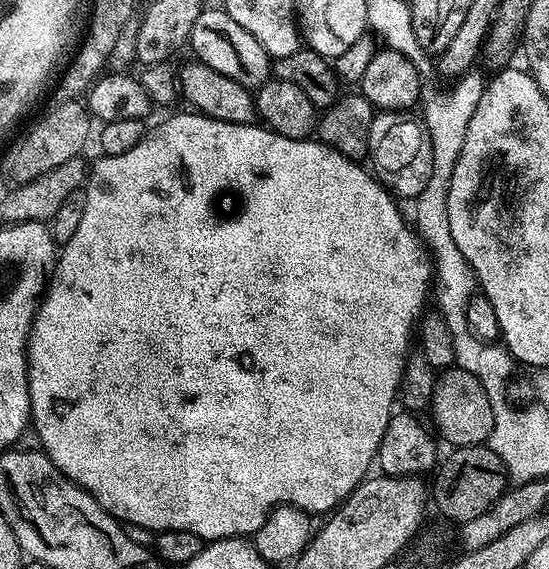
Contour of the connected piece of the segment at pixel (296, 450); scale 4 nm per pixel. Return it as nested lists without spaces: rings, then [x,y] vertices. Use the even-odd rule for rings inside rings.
[[[198,112],[190,113],[175,114],[172,118],[165,119],[152,134],[151,131],[144,133],[141,144],[137,144],[137,148],[129,148],[129,152],[121,152],[121,156],[112,154],[99,156],[95,163],[90,163],[85,181],[85,213],[81,216],[81,224],[77,232],[73,232],[73,240],[62,243],[58,251],[55,268],[51,271],[47,289],[31,324],[31,334],[27,337],[30,425],[33,430],[35,426],[35,434],[40,442],[38,445],[43,453],[49,456],[49,460],[53,460],[55,467],[69,480],[77,483],[81,489],[90,492],[97,500],[97,504],[101,504],[101,508],[108,510],[114,518],[118,518],[127,526],[140,526],[156,532],[184,530],[193,532],[204,540],[241,538],[253,536],[258,532],[271,511],[281,505],[299,506],[311,516],[323,513],[326,515],[334,511],[358,488],[360,482],[368,477],[367,469],[376,465],[381,436],[385,436],[385,428],[397,406],[397,395],[400,393],[403,381],[403,364],[407,361],[409,353],[407,344],[411,340],[411,328],[416,327],[424,313],[423,301],[427,298],[427,281],[432,281],[433,278],[433,263],[422,241],[417,237],[416,231],[409,225],[408,219],[406,222],[402,212],[395,207],[396,199],[391,191],[368,171],[367,175],[359,167],[362,165],[356,159],[346,158],[325,142],[305,138],[286,138],[273,130],[268,130],[263,124],[246,126],[208,118],[207,115]]]

